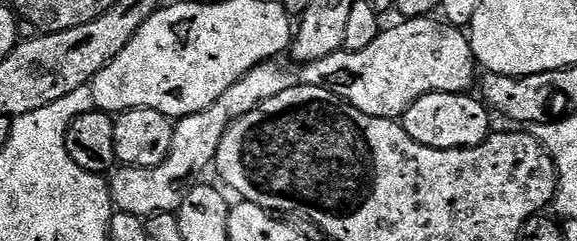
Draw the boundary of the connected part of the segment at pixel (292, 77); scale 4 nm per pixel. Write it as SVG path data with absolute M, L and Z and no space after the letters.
M429 17L402 20L400 22L402 25L397 25L394 29L382 28L375 43L363 47L363 51L332 53L323 59L304 62L300 68L297 68L301 70L288 69L287 66L277 65L281 63L272 60L265 61L251 71L247 71L247 75L243 75L243 79L239 79L239 83L231 83L231 87L227 87L227 91L223 91L223 95L219 95L219 99L215 99L215 103L211 103L211 107L207 107L195 115L180 118L174 124L171 151L167 155L167 159L163 159L163 163L159 163L159 167L136 169L130 165L121 165L112 170L111 176L108 178L109 194L113 197L116 212L135 215L142 219L156 213L176 213L177 208L185 204L185 196L190 188L186 184L189 182L184 183L184 181L199 176L208 165L210 168L216 162L217 148L223 135L229 130L230 120L247 115L247 111L255 111L255 107L259 107L261 102L275 99L275 95L283 95L283 91L296 85L324 87L327 91L339 95L339 99L351 103L351 107L363 111L363 115L382 117L388 121L404 118L406 111L419 98L428 93L468 94L472 90L469 89L472 85L474 88L475 78L479 73L479 66L473 60L473 48L469 46L469 38L460 28L454 27L444 20L433 20Z

